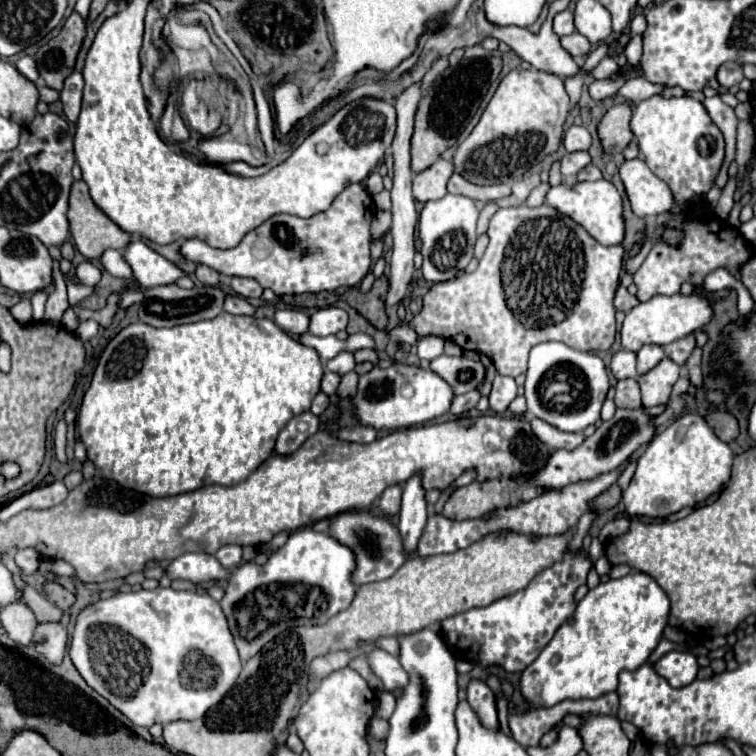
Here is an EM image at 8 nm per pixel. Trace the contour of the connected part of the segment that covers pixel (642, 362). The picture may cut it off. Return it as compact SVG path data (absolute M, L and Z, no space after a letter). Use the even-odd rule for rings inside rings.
M645 344L639 352L637 352L637 374L645 374L651 368L655 368L661 360L665 358L665 352L661 346L653 346L653 344Z

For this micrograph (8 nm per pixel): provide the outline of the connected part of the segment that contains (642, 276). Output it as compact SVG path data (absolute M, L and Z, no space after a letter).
M679 214L673 218L671 226L683 228L685 238L677 248L657 242L653 246L653 250L649 252L649 256L645 258L645 262L641 264L641 268L635 272L635 284L639 288L637 298L641 302L649 300L655 294L667 294L667 296L677 294L685 280L691 280L693 284L701 284L705 280L705 276L719 266L725 266L735 274L735 270L743 262L747 262L753 254L749 242L741 236L741 232L735 228L729 228L725 222L721 222L717 218L707 218L703 222L697 222L695 216Z

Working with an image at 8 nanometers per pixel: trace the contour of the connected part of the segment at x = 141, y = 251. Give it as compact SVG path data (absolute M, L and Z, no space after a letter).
M133 240L123 250L123 256L129 262L129 266L133 268L137 284L145 286L145 288L173 284L185 276L185 272L177 264L163 258L159 252L149 248L143 240Z

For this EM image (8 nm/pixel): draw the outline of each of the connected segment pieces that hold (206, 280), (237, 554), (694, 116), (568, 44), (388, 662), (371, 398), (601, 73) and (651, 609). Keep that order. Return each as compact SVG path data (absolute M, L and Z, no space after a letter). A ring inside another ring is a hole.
M197 264L195 276L197 276L197 280L201 280L203 284L209 284L209 286L219 284L219 272L215 272L215 270L213 270L213 268L209 268L209 266Z
M229 544L229 546L221 546L215 552L215 558L225 566L225 568L235 568L241 564L241 546L237 544Z
M655 94L635 106L631 130L639 150L647 158L647 166L661 180L665 180L675 194L675 208L671 212L677 212L685 200L699 204L701 196L713 188L713 180L723 164L725 154L723 134L711 122L705 106L691 96L663 98L661 94Z
M573 32L569 36L561 38L561 46L571 54L571 56L583 56L591 52L591 44L585 36L581 36L579 32Z
M375 648L375 650L367 652L365 658L367 658L373 674L383 682L385 690L395 692L395 690L399 690L399 688L403 688L407 684L407 680L409 680L407 672L401 668L401 664L399 664L399 660L395 656L387 654L381 648Z
M395 362L385 370L375 366L371 372L359 378L359 390L353 398L353 408L361 424L369 424L377 430L397 430L423 424L449 412L449 404L453 402L453 398L453 388L449 388L449 384L441 380L441 376L437 376L433 370Z
M605 56L605 58L589 72L589 76L595 78L595 80L607 80L607 78L611 78L611 76L617 74L617 72L619 72L617 62L615 62L611 56Z
M631 572L625 578L595 586L577 604L575 620L563 624L537 660L523 670L519 680L521 696L533 708L551 708L563 700L599 698L613 692L623 670L633 672L647 662L647 656L661 640L667 616L667 594L643 572Z

